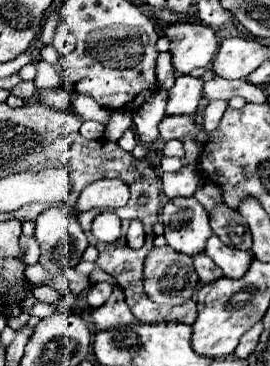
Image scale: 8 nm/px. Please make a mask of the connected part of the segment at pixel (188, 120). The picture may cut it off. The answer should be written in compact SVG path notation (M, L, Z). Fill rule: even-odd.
M202 98L200 100L200 106L194 114L182 114L182 116L164 116L162 122L160 122L160 136L164 140L172 140L172 138L178 138L182 140L184 136L194 136L198 142L206 142L208 140L208 132L204 128L198 126L196 122L196 116L204 112L204 108L208 106L208 100Z

